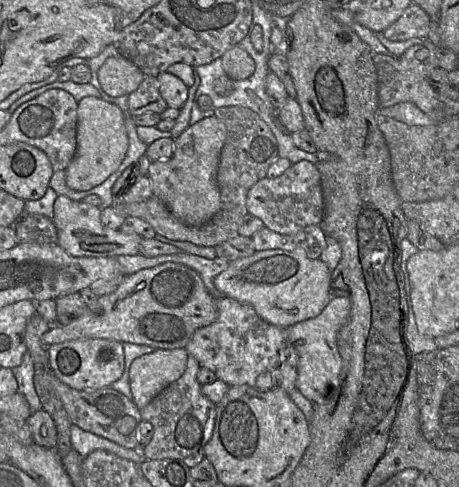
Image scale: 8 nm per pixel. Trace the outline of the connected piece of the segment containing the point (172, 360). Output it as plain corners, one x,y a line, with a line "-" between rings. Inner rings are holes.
186,348
156,349
133,360
129,370
133,401
143,409
170,384
178,380
187,368

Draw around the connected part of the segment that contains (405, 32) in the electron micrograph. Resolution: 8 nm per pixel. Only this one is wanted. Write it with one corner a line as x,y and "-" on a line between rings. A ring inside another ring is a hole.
411,3
383,34
391,41
425,39
432,30
433,19
419,5

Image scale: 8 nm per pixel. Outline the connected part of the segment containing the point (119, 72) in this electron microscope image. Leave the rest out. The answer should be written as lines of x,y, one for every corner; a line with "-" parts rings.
123,56
109,57
98,70
103,91
112,97
133,93
144,79
142,71

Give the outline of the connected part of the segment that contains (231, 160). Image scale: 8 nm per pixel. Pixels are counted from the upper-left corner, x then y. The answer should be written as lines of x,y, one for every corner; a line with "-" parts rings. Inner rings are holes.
231,106
222,107
215,110
214,114
220,121
222,121
226,127
226,140
220,153
220,159
218,164
218,170
216,174
216,182
220,191
221,206
219,211
212,217
207,223
198,226
188,226
177,219
170,210
156,197
151,197
148,200
138,203
124,203
122,201
116,201
112,206
114,209
123,215
124,217
137,217
148,222
156,234
175,241
189,242
202,247
216,247
227,240
238,235
238,229
248,214
246,208
246,198
248,191
258,181
267,178
267,172
272,163
277,160
278,157
278,145
272,130
264,122
260,116
251,109
243,106

